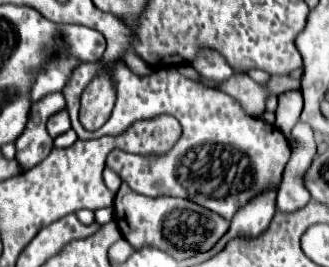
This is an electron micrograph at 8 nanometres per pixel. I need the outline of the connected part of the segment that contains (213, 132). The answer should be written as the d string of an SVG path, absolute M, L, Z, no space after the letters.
M81 63L75 67L75 75L71 75L67 91L63 91L67 111L71 115L71 127L79 139L95 139L99 133L119 135L131 123L161 113L173 115L181 125L181 139L167 155L135 155L119 149L107 155L107 167L131 189L147 197L169 195L191 199L193 203L231 219L235 211L247 205L255 195L281 183L283 169L291 157L291 147L285 135L277 127L247 115L229 95L203 87L177 71L159 69L153 75L137 77L125 63L117 63L113 67L117 87L115 109L101 129L87 131L79 123L79 97L87 83L97 75L99 67L99 63Z

